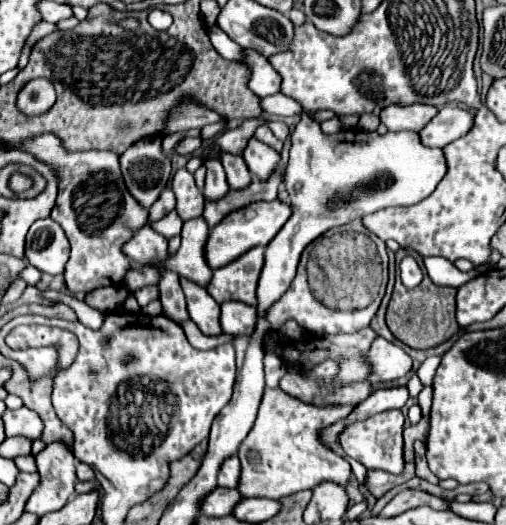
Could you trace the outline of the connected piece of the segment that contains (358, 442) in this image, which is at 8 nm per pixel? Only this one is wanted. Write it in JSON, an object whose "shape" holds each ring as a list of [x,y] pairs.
{"shape":[[[386,410],[378,416],[370,416],[362,422],[348,426],[340,434],[340,446],[346,456],[358,460],[368,470],[384,470],[390,474],[400,474],[404,470],[404,444],[402,444],[402,424],[404,416],[400,410]]]}

